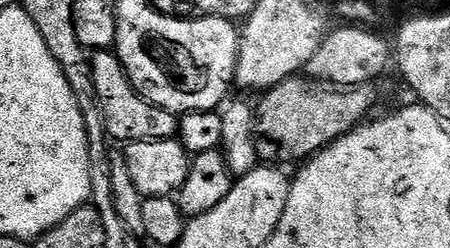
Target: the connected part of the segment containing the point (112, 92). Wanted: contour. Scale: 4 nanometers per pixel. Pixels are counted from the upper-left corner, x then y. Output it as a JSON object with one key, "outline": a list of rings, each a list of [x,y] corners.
{"outline":[[[115,50],[94,51],[91,52],[90,58],[94,93],[104,118],[104,133],[109,140],[117,139],[117,144],[123,145],[134,141],[162,141],[177,134],[177,116],[173,112],[154,106],[136,92]]]}

